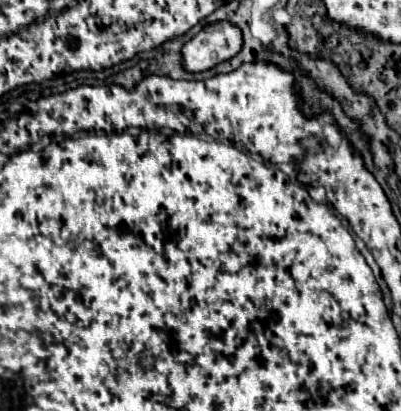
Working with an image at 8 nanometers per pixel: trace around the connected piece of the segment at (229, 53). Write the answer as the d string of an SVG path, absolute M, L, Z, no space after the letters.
M229 21L211 23L183 45L183 65L187 71L207 71L235 57L241 47L243 35L237 25Z

